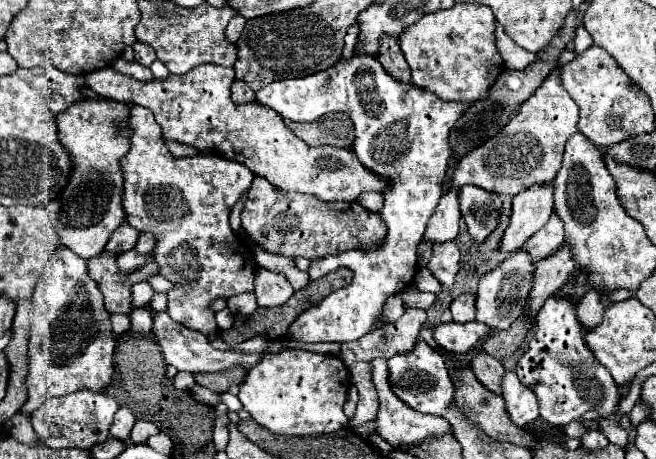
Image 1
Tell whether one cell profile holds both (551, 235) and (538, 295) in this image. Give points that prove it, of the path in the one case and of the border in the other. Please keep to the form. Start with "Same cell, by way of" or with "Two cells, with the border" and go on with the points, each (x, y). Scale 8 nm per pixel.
Two cells, with the border (535, 261), (545, 260), (546, 258), (553, 256), (555, 253), (558, 253), (565, 245)

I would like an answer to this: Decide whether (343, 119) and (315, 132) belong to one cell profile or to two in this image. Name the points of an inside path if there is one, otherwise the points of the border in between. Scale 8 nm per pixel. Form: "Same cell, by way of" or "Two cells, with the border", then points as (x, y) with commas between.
Same cell, by way of (330, 132)

